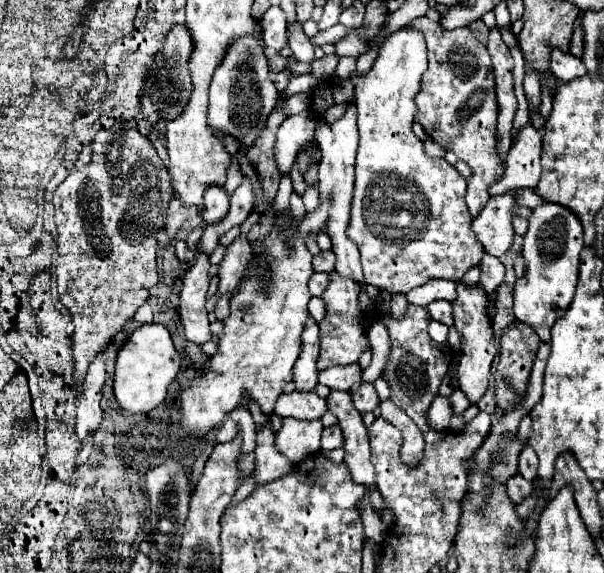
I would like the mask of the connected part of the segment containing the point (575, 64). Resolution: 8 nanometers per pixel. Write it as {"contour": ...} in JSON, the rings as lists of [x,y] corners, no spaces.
{"contour":[[[552,49],[552,53],[550,53],[550,69],[562,81],[572,81],[572,79],[582,77],[586,73],[586,69],[584,69],[584,65],[582,65],[582,61],[578,57],[574,57],[572,53],[560,51],[560,49]]]}

